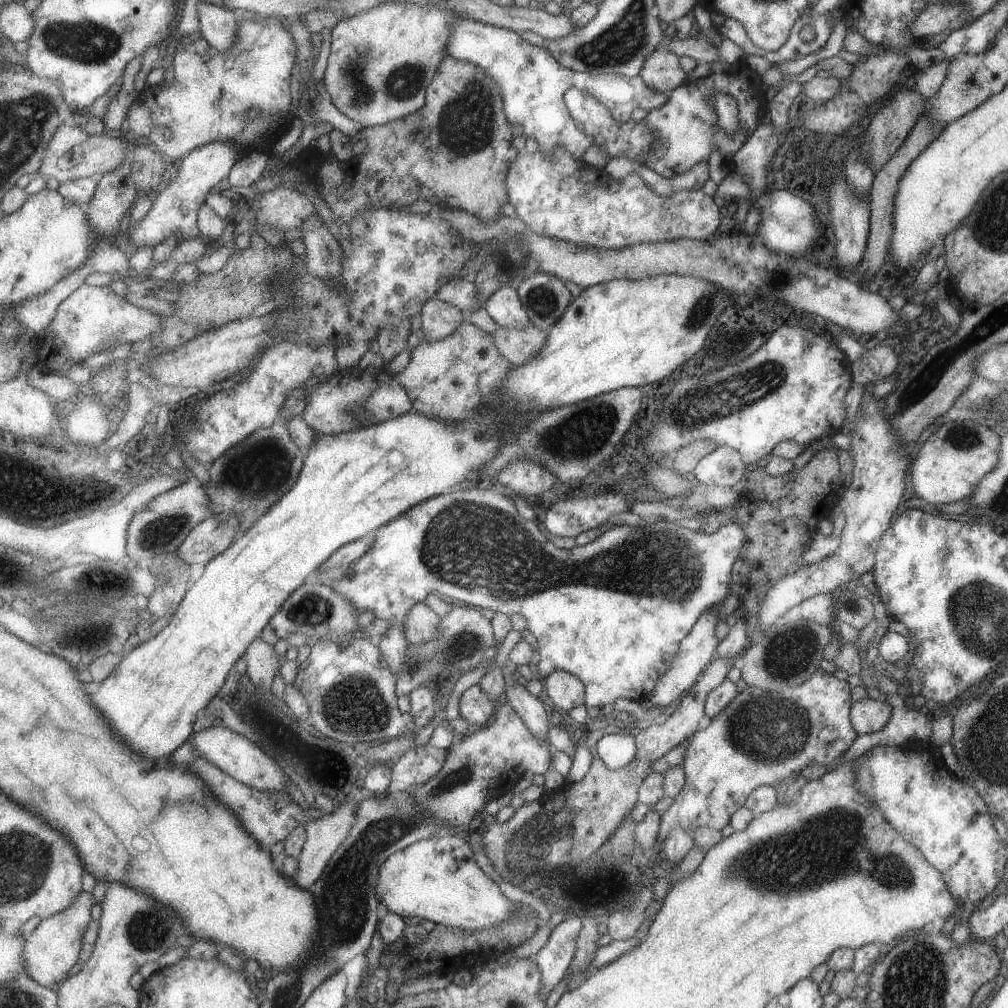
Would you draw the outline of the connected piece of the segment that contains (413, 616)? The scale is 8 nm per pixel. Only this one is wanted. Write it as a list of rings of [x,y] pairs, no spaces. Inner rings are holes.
[[[417,603],[408,613],[404,624],[404,637],[409,644],[419,645],[435,639],[440,618],[424,603]]]

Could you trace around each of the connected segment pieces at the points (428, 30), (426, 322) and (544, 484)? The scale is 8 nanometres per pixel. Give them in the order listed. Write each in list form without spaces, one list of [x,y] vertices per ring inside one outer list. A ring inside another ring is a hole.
[[[396,1],[395,3],[378,4],[377,6],[362,12],[359,16],[340,20],[334,26],[333,30],[331,30],[331,53],[327,63],[325,77],[323,78],[327,92],[331,96],[331,101],[334,106],[347,117],[357,121],[361,128],[382,125],[390,120],[411,115],[412,112],[419,111],[420,108],[424,106],[426,86],[429,84],[431,78],[433,78],[439,61],[445,56],[448,28],[450,27],[452,20],[458,18],[459,17],[457,17],[455,13],[452,13],[447,9],[437,8],[435,5],[419,6],[414,5],[413,3],[399,3]]]
[[[437,296],[429,297],[420,306],[421,330],[428,339],[441,340],[453,333],[465,318],[452,304],[443,302]]]
[[[530,460],[510,462],[494,478],[501,486],[509,488],[513,497],[525,498],[538,498],[542,492],[549,490],[555,484],[555,479],[540,464]]]

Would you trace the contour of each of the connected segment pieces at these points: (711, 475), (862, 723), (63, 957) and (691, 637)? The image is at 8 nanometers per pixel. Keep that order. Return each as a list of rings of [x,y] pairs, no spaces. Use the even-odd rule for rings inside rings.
[[[721,445],[697,463],[690,477],[707,486],[736,488],[745,481],[745,465],[735,449]]]
[[[863,700],[852,702],[849,716],[850,723],[857,735],[864,735],[880,731],[891,716],[892,708],[887,702]]]
[[[83,892],[71,908],[43,919],[41,924],[25,938],[24,970],[41,986],[58,990],[60,984],[70,977],[67,972],[76,966],[77,962],[80,962],[87,926],[93,920],[91,918],[93,904],[95,904],[93,895]]]
[[[719,603],[717,612],[715,609],[710,611],[705,609],[699,618],[695,621],[695,624],[691,627],[691,630],[687,633],[687,636],[678,644],[677,654],[672,660],[672,663],[668,666],[668,669],[658,676],[657,682],[653,687],[650,694],[649,701],[654,706],[659,708],[665,708],[670,702],[673,702],[683,690],[689,690],[693,684],[696,683],[699,674],[705,670],[705,667],[710,661],[715,658],[715,647],[718,645],[717,638],[715,637],[715,623],[718,619],[723,618],[722,604]]]

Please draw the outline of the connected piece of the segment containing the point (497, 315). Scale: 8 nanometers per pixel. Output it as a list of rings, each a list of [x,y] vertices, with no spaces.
[[[510,286],[501,287],[490,294],[482,307],[499,327],[510,329],[531,327],[531,322],[523,310],[517,291]]]

